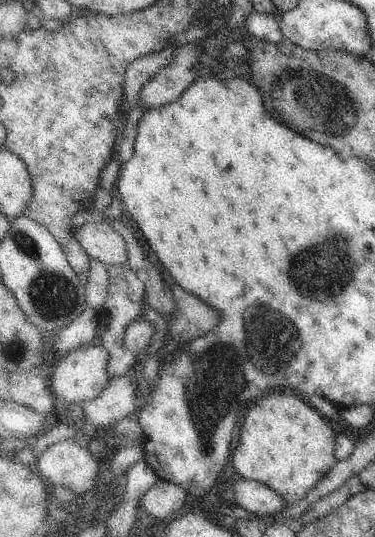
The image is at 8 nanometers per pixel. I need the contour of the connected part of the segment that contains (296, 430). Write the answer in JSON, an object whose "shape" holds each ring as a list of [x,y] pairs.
{"shape":[[[291,391],[271,393],[250,407],[245,421],[234,466],[241,477],[273,487],[287,506],[304,499],[335,466],[335,433],[316,409],[301,401],[301,395]]]}

